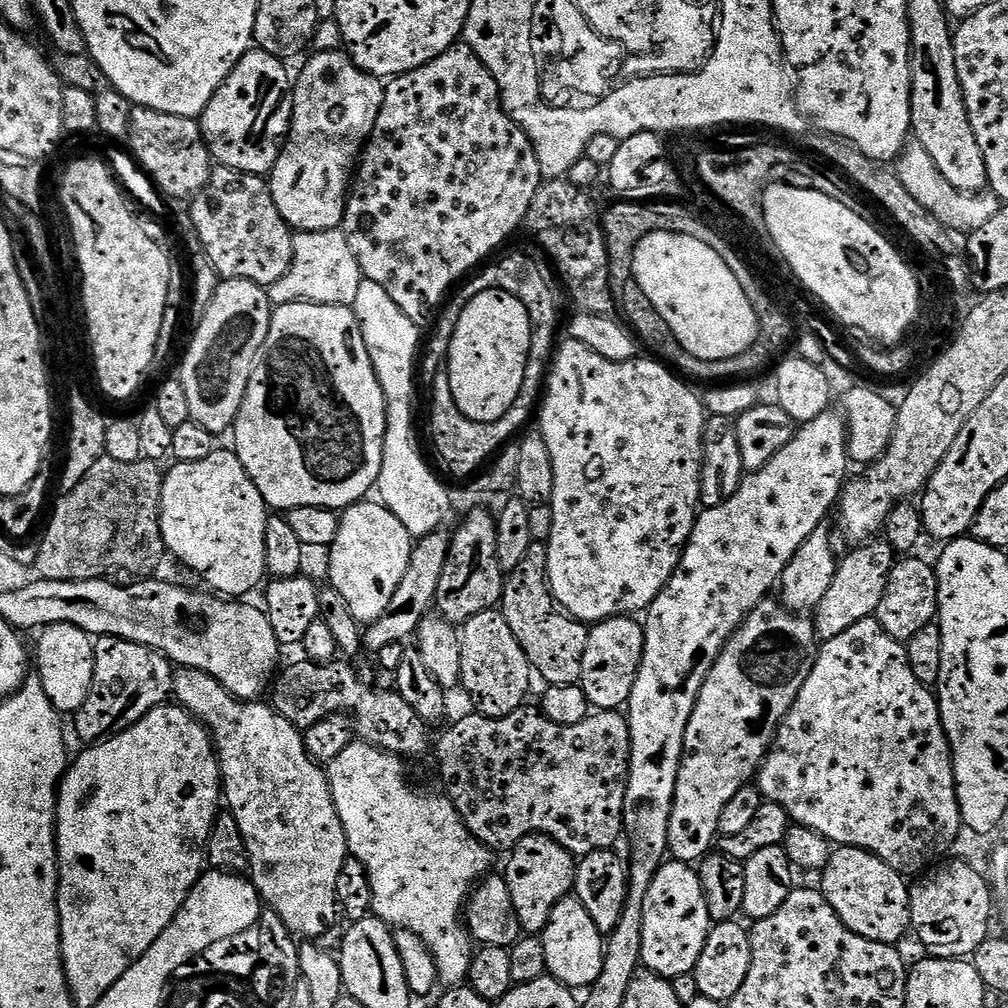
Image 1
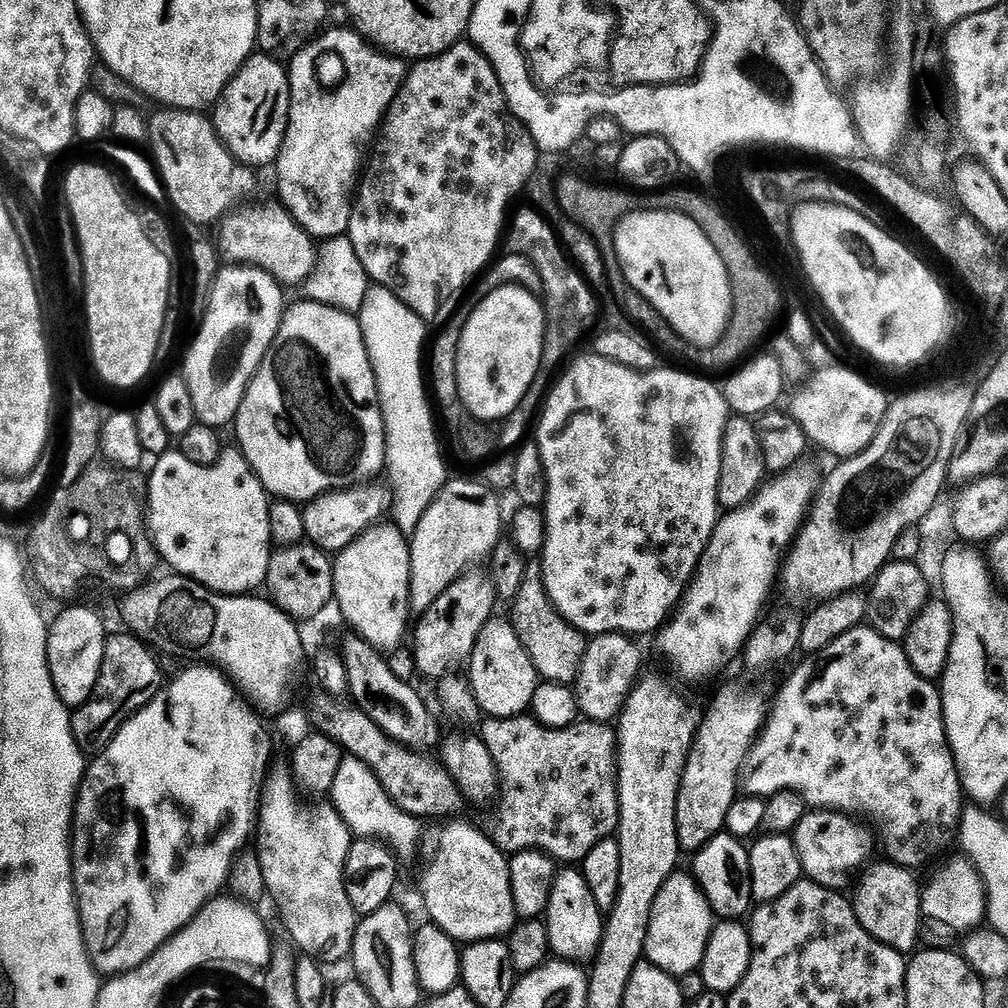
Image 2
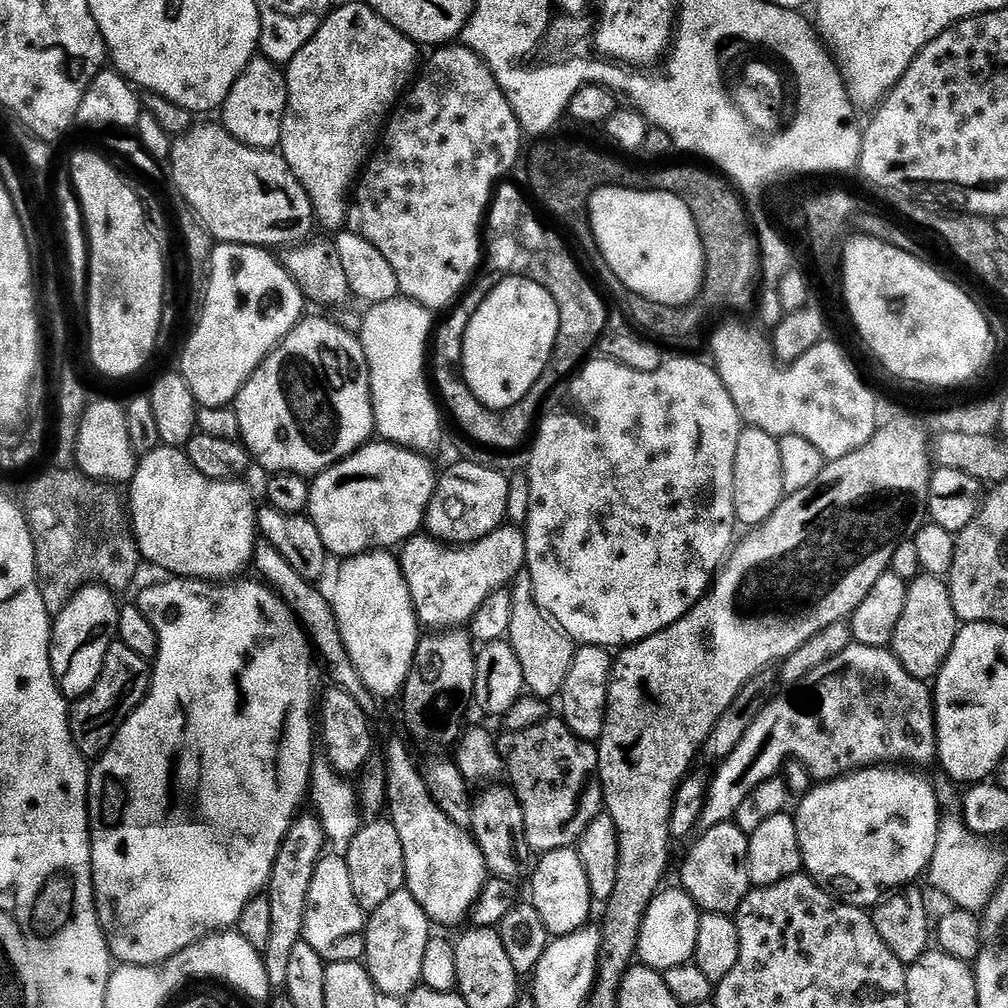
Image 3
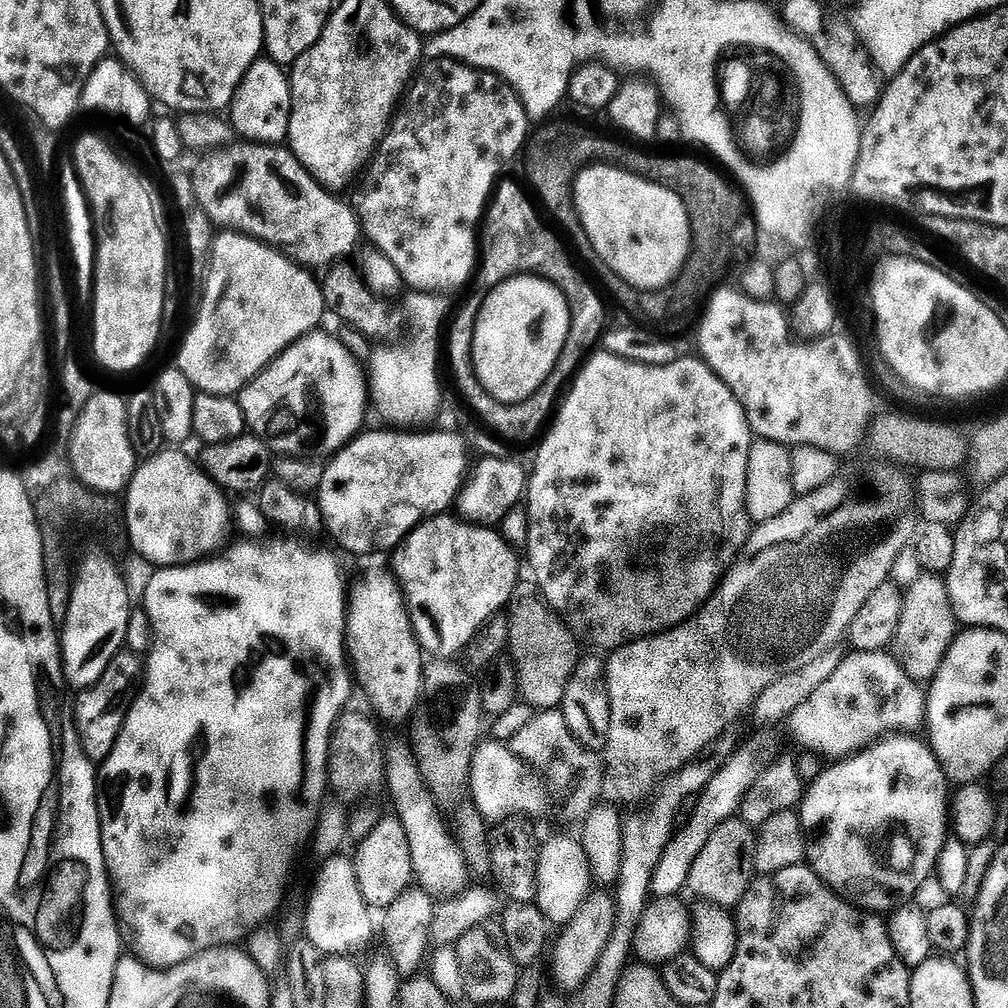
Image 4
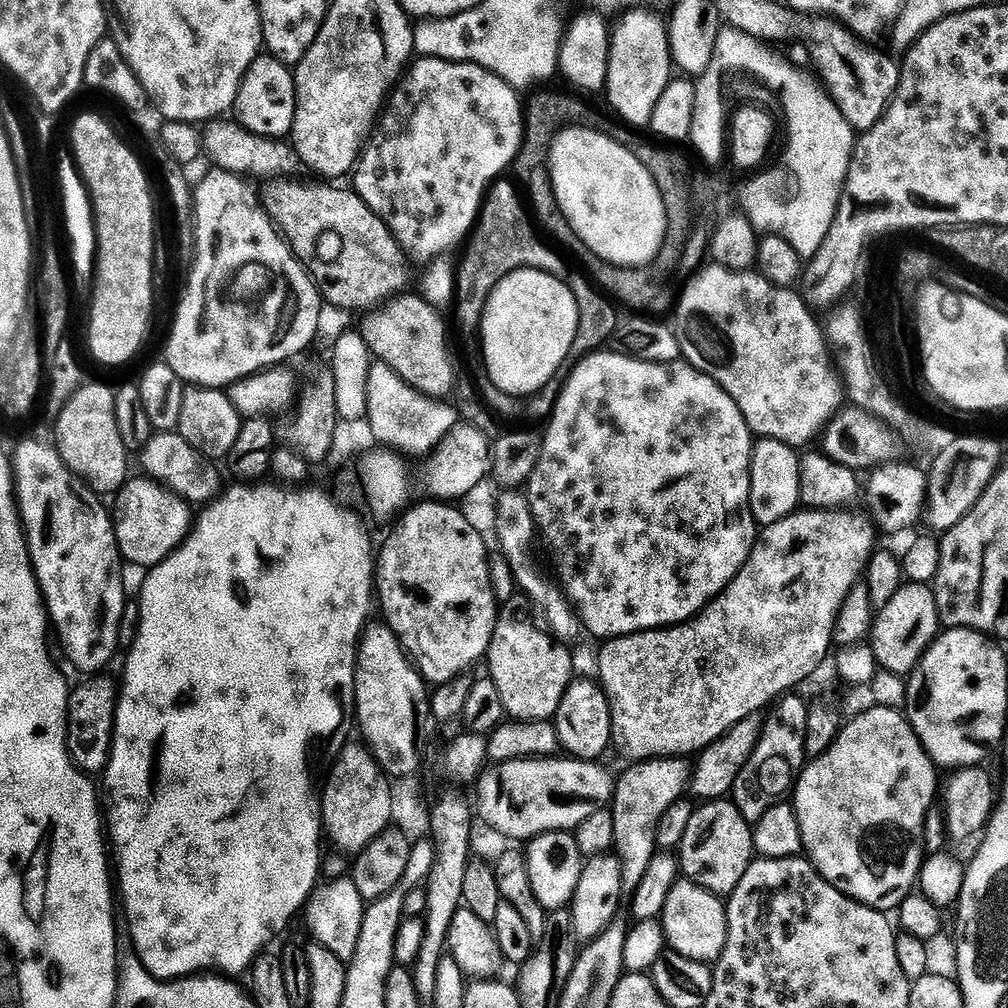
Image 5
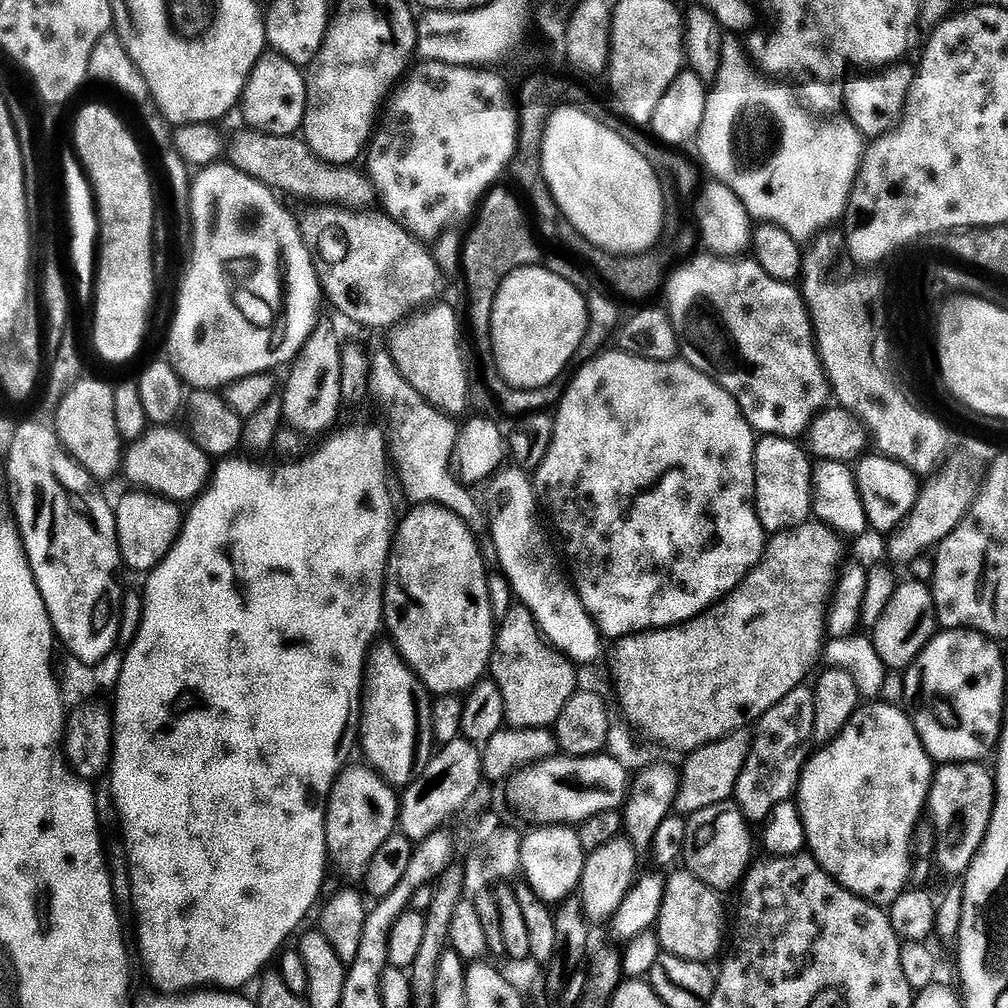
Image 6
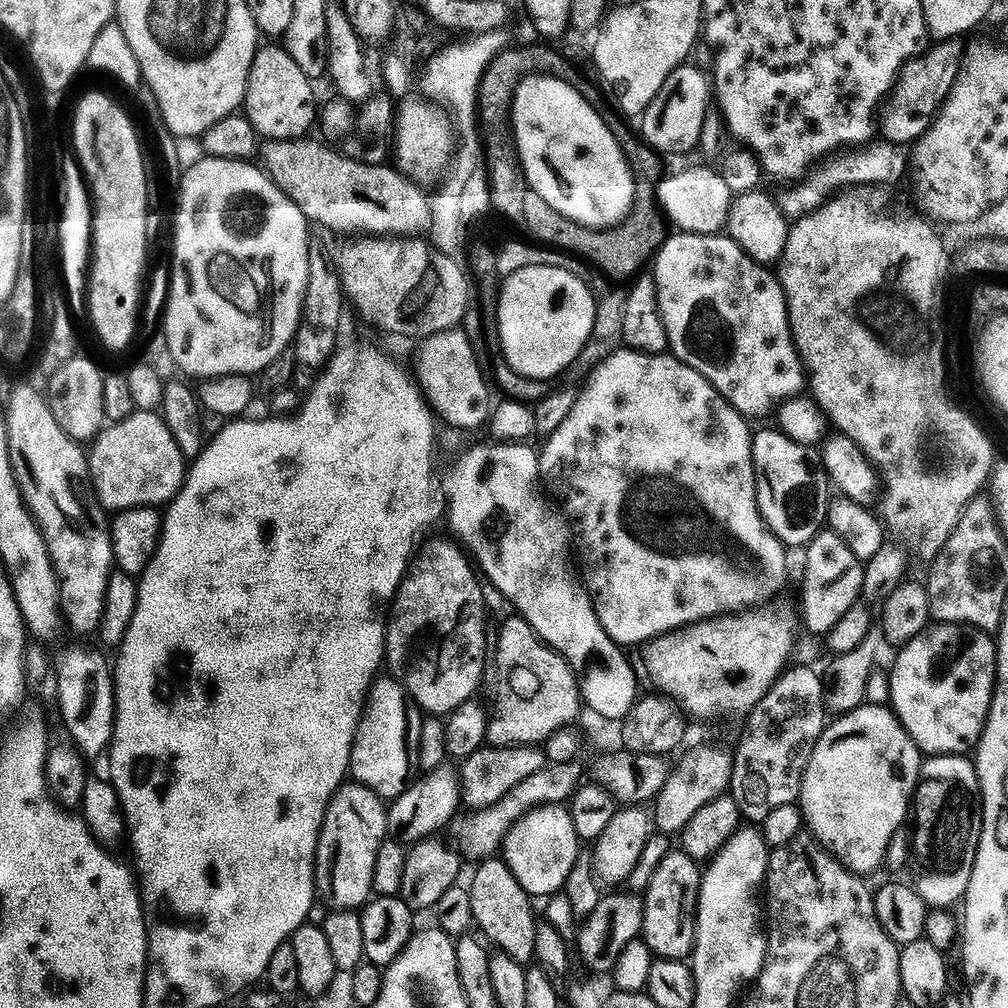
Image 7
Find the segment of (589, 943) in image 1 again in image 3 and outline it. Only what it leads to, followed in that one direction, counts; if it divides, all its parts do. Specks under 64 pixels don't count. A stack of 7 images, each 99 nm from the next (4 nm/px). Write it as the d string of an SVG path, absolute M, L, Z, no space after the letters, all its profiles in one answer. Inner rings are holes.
M571 843L562 844L545 844L539 849L540 853L536 857L531 857L530 867L526 872L528 878L528 888L532 891L530 902L538 910L538 914L542 917L542 922L546 926L549 937L555 938L577 931L579 928L587 925L590 918L588 915L592 912L594 901L590 894L586 882L582 878L582 862L578 862L578 854L575 847Z

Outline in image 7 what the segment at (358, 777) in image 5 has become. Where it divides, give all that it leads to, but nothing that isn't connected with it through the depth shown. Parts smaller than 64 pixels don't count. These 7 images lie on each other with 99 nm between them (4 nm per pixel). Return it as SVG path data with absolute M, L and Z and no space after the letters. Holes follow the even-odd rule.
M355 782L336 791L324 819L322 844L332 863L332 900L337 909L360 910L368 904L373 895L374 862L378 862L378 850L389 836L389 809L378 793Z

